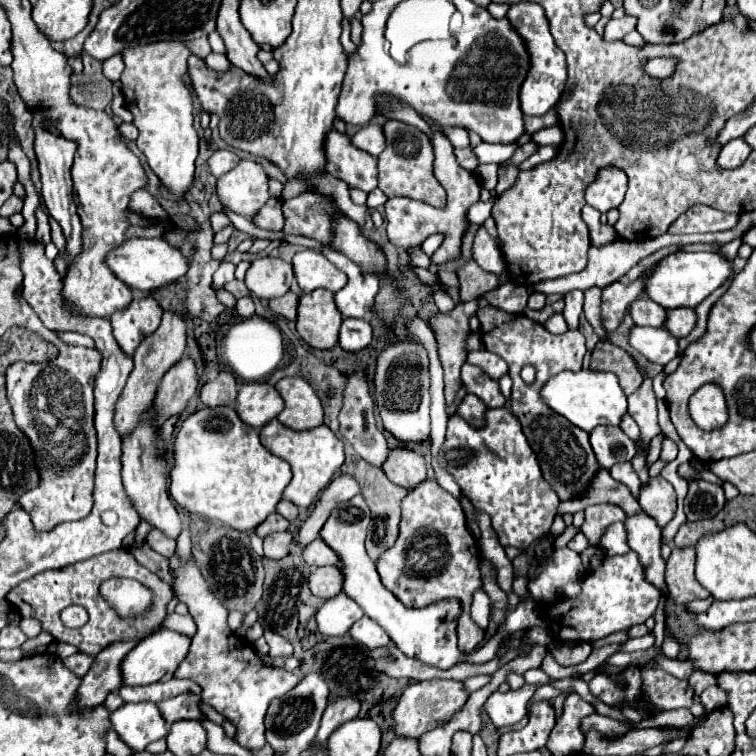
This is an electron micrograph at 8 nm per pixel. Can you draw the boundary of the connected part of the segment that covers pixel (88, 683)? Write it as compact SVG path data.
M120 640L116 644L110 644L94 656L94 662L88 670L88 674L82 678L82 686L78 690L78 704L84 708L94 708L96 704L102 704L106 696L122 686L122 676L120 676L120 664L124 656L140 642L136 640Z

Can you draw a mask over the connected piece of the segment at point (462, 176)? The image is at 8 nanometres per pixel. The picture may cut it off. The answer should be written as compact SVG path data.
M432 128L432 130L434 130L432 144L434 144L434 154L436 154L434 176L438 178L438 182L446 190L446 204L444 204L444 208L434 208L434 206L430 206L426 202L410 202L410 198L390 198L384 206L388 210L388 238L390 238L390 242L396 248L410 250L410 248L422 244L434 232L446 234L446 240L440 246L440 250L432 254L432 262L440 266L440 264L444 264L446 260L450 260L450 258L454 258L458 254L462 234L464 234L464 230L468 226L464 214L466 214L470 204L480 200L480 186L478 186L478 180L474 178L473 173L464 170L456 162L450 140L440 130L436 130L436 128Z

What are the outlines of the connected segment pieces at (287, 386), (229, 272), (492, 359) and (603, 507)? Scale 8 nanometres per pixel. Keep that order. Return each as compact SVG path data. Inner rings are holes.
M282 378L276 384L276 390L286 402L286 408L278 416L284 426L294 430L310 430L324 422L320 398L304 378Z
M228 262L220 264L220 268L214 272L212 288L214 288L214 290L220 290L220 288L224 288L226 282L234 280L234 268L236 268L236 266L234 266L234 264L228 264Z
M486 348L470 352L470 354L468 354L468 362L474 364L474 366L480 366L480 368L482 368L490 378L494 378L494 380L498 380L500 376L508 374L506 362L504 362L500 356L488 352Z
M596 504L586 508L586 520L582 524L582 532L590 540L592 546L598 546L600 536L606 532L606 528L614 522L624 522L626 514L616 504Z

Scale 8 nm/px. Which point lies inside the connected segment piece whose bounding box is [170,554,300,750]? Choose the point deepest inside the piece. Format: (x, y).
(233, 681)

